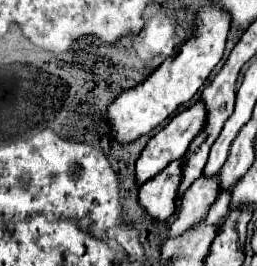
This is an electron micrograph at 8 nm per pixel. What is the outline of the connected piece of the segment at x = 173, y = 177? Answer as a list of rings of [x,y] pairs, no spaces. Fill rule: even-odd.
[[[175,160],[141,186],[139,204],[151,218],[167,220],[175,214],[175,200],[181,184],[181,166],[183,160]]]

